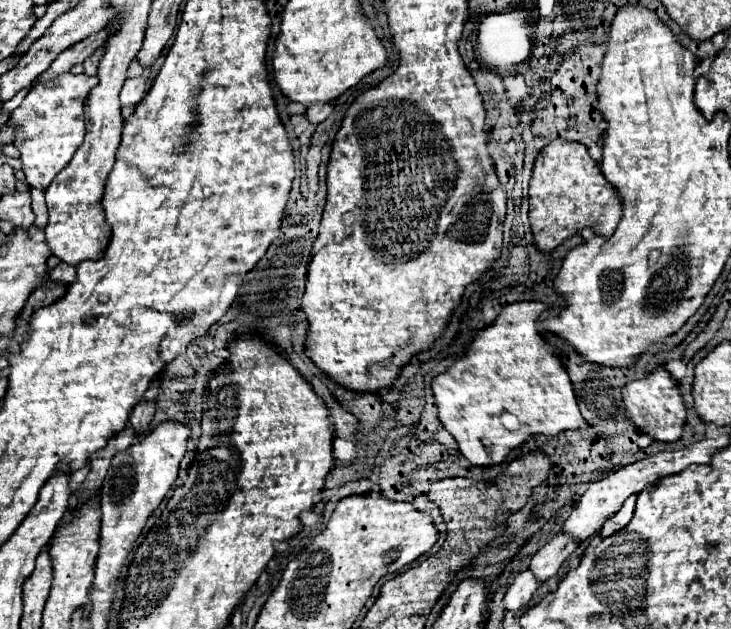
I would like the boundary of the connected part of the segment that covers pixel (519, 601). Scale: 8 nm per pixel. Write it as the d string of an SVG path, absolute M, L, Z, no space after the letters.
M530 570L520 572L520 574L516 576L514 584L508 588L508 592L506 592L506 596L504 596L504 606L506 606L506 610L518 612L520 606L526 606L526 604L528 604L528 600L530 600L532 594L538 590L538 586L540 586L540 582L538 582L538 578L536 578Z

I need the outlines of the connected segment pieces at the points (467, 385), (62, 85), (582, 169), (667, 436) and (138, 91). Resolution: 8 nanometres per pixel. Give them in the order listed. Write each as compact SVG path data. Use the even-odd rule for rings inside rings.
M516 302L504 306L496 322L474 336L466 356L460 358L444 374L436 376L432 382L440 422L456 438L460 454L472 466L486 468L502 464L514 448L520 448L528 440L528 436L558 436L564 430L586 428L570 378L560 358L554 354L552 346L536 332L536 318L544 310L546 304L542 302Z
M62 74L58 82L34 86L24 102L10 114L10 124L16 126L14 146L20 150L22 170L32 188L46 190L50 180L56 178L56 172L68 166L84 142L84 100L96 84L96 76Z
M562 140L550 142L540 156L530 178L530 226L534 244L540 252L552 252L566 238L592 228L600 236L612 236L622 216L622 204L616 190L604 174L598 162L594 162L584 144L568 144Z
M660 368L642 380L630 382L624 388L622 398L624 398L624 408L628 414L628 420L640 432L648 434L654 440L662 440L662 442L676 442L682 438L682 426L686 422L686 406L684 406L680 388L678 388L676 380L670 376L670 372Z
M138 76L138 78L128 78L122 92L120 92L120 102L122 106L128 106L128 104L138 104L142 100L142 96L146 94L146 86L148 86L148 80L144 76Z

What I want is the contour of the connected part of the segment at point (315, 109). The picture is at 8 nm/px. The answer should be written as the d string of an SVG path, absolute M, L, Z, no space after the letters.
M318 102L314 106L308 106L306 116L308 116L308 120L312 124L320 124L322 120L326 120L332 114L332 110L334 110L334 104L332 102Z

